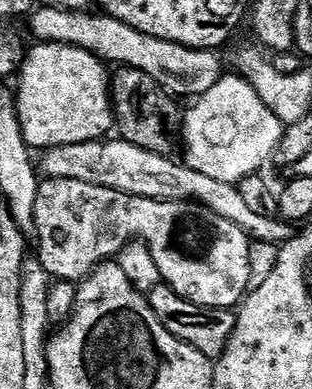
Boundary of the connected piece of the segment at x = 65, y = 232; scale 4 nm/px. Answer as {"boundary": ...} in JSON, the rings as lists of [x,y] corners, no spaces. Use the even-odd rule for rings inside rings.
{"boundary":[[[44,178],[38,188],[34,216],[36,238],[40,242],[38,257],[53,279],[79,284],[94,273],[101,262],[115,259],[126,243],[139,240],[148,247],[150,256],[154,256],[163,285],[178,292],[178,296],[187,302],[215,310],[232,310],[239,307],[249,293],[252,242],[238,224],[230,224],[230,220],[210,212],[197,202],[150,200],[114,188],[86,184],[82,180]]]}

